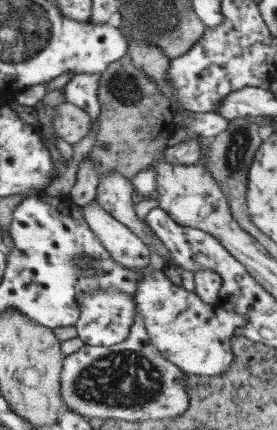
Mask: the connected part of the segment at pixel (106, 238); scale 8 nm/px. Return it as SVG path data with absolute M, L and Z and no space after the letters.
M90 202L82 210L84 222L88 230L96 236L100 246L106 250L106 254L112 256L114 264L122 270L136 274L136 310L142 316L144 332L150 340L150 344L172 364L176 364L180 370L184 370L188 376L200 376L200 378L218 378L224 376L230 366L234 364L234 354L230 350L232 332L236 328L244 328L248 324L248 318L244 314L224 310L218 304L206 304L196 292L188 292L184 288L172 286L172 282L164 276L162 270L150 268L150 252L148 248L120 222L116 222L110 214L106 214L96 202Z

